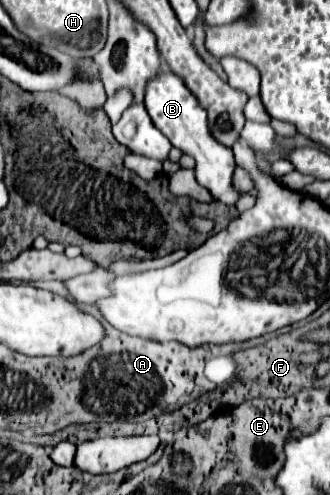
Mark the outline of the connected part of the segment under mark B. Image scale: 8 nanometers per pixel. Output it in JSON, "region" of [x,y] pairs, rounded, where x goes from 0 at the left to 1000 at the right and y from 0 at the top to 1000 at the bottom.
{"region":[[[515,141],[479,149],[442,178],[436,210],[442,210],[442,222],[448,222],[467,255],[515,283],[515,291],[527,299],[552,303],[552,311],[570,311],[594,323],[594,335],[588,335],[594,364],[618,380],[630,380],[655,404],[667,404],[691,416],[709,416],[721,404],[721,388],[703,380],[703,352],[715,339],[709,311],[697,299],[673,295],[667,287],[655,287],[642,279],[642,271],[630,263],[630,246],[624,246],[624,226],[594,206],[594,194],[558,174],[558,166]]]}

